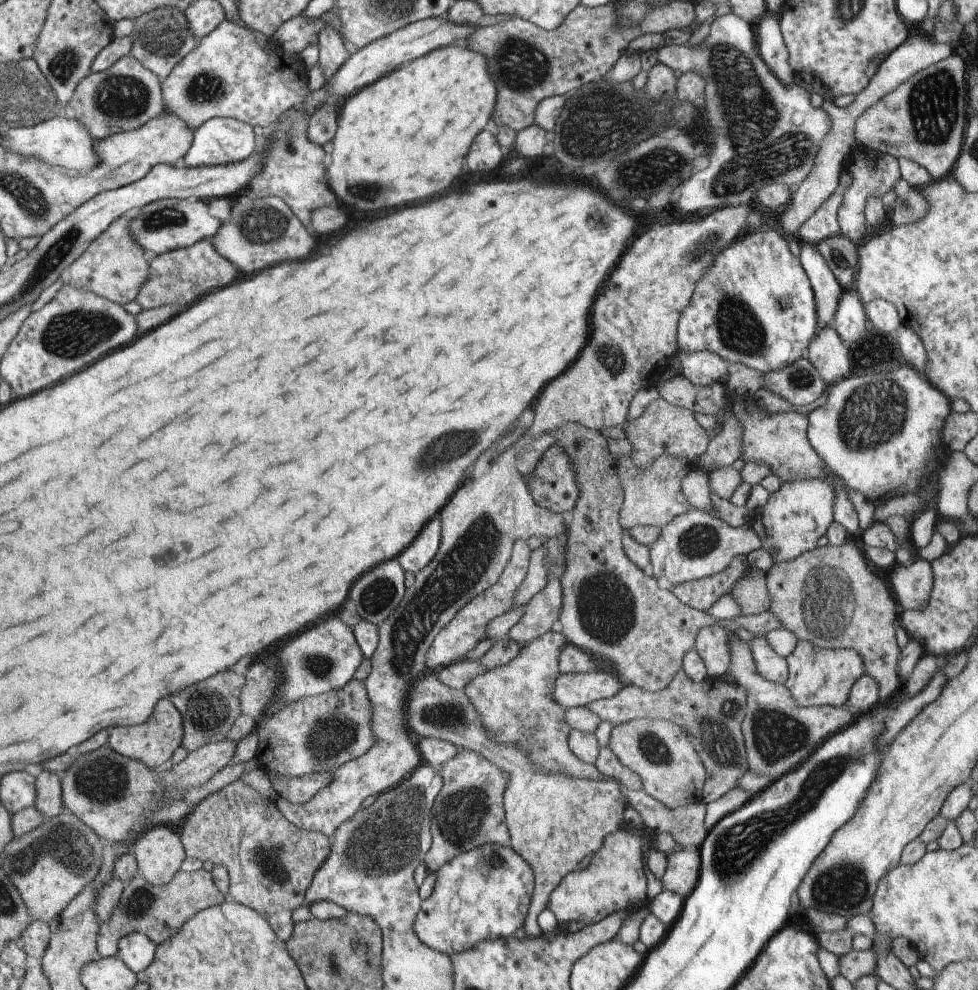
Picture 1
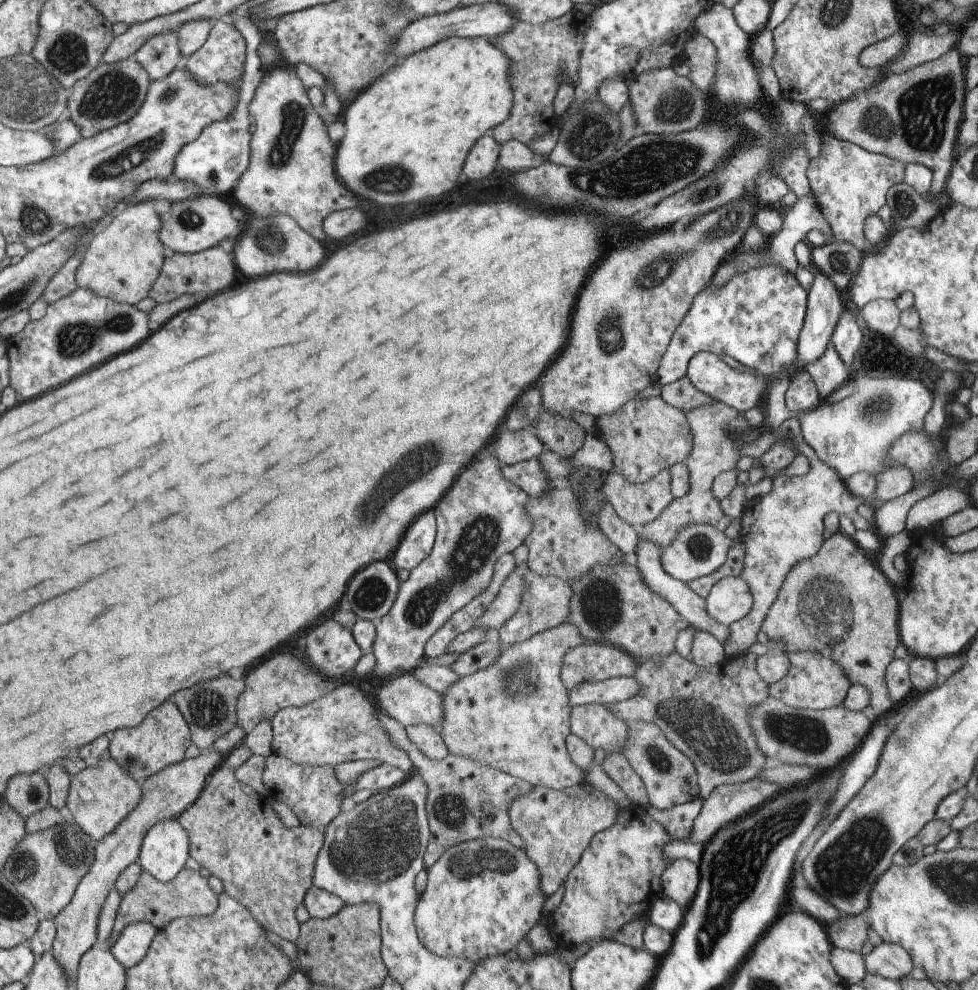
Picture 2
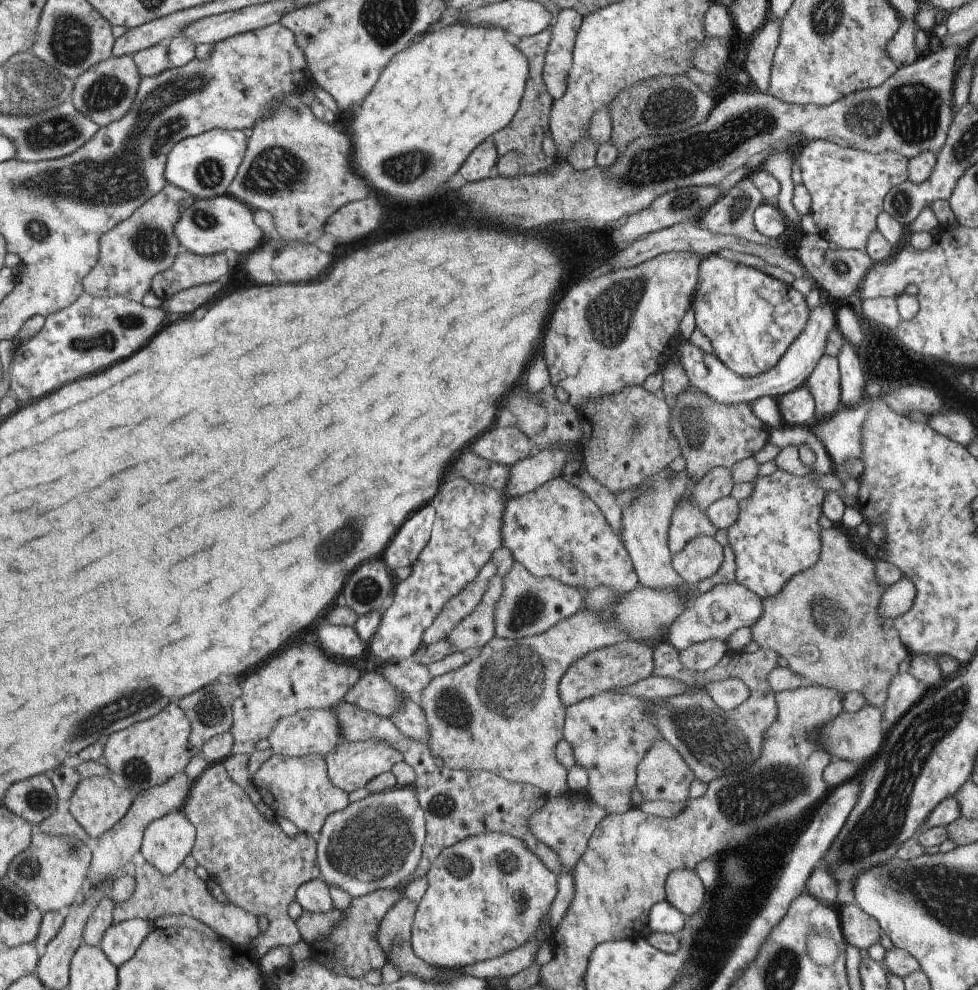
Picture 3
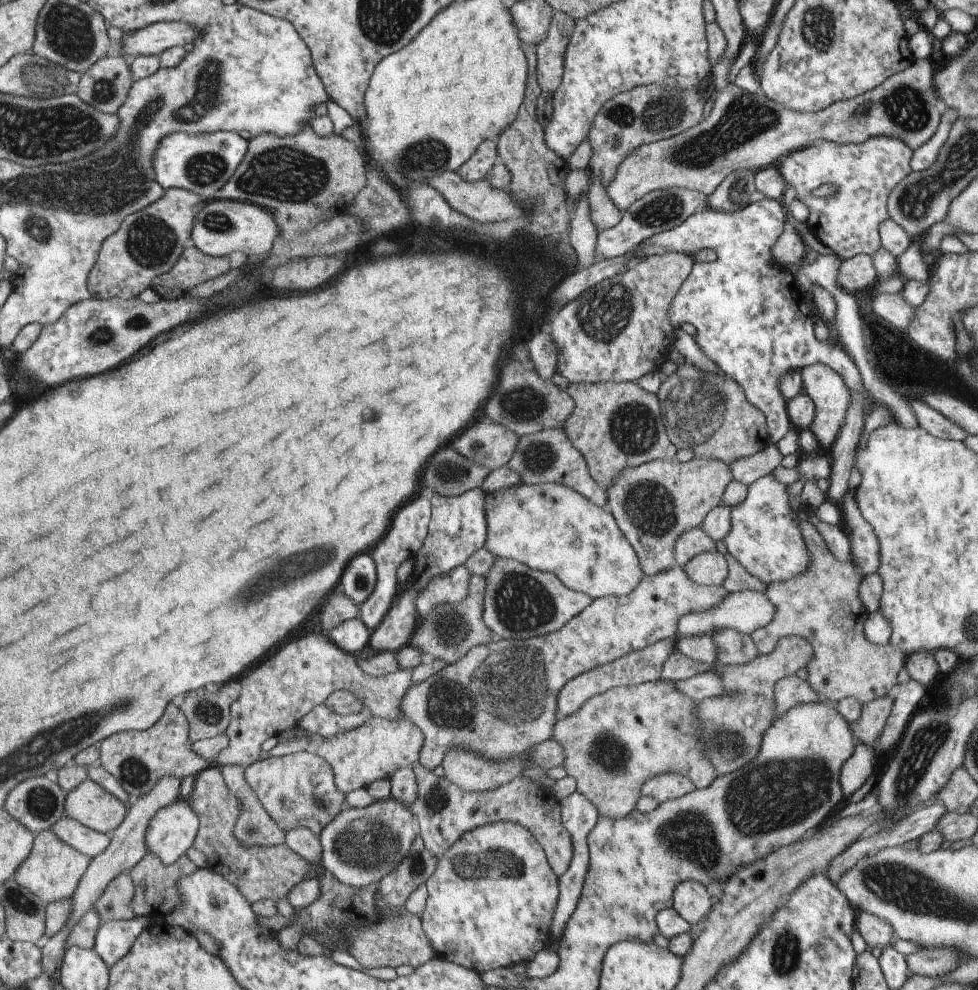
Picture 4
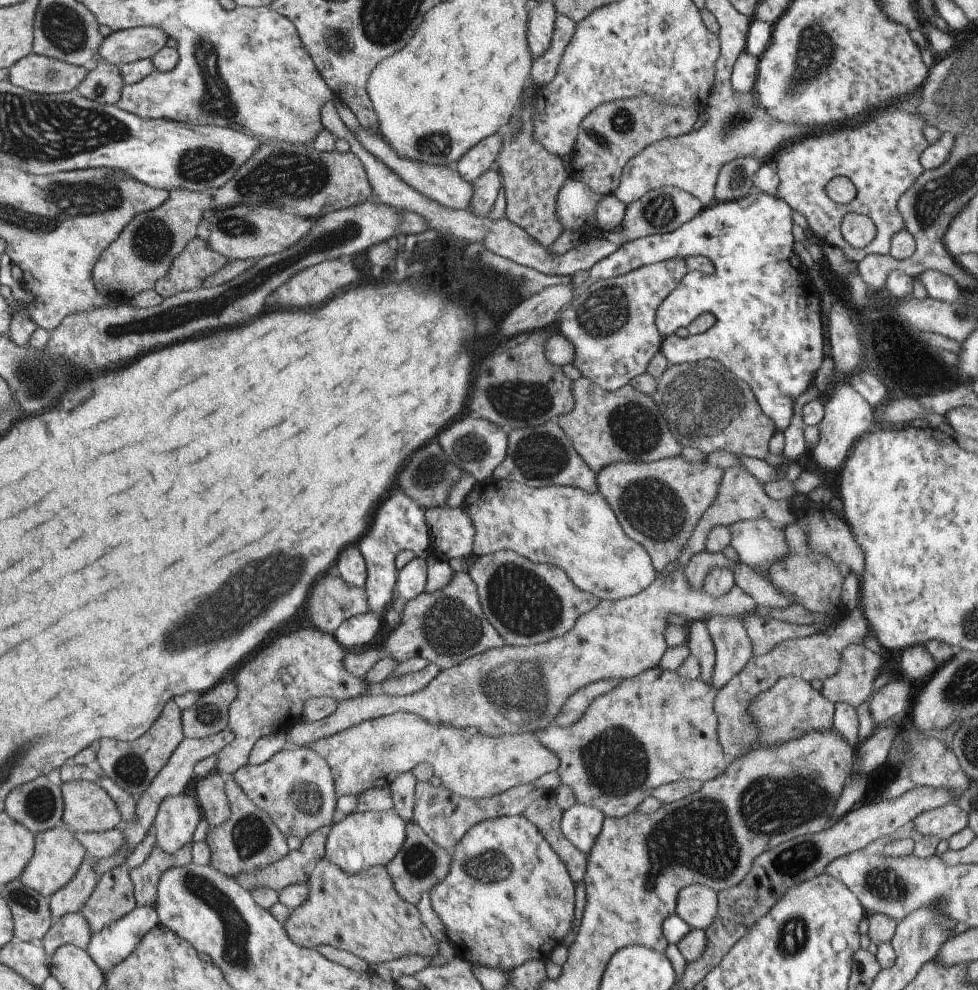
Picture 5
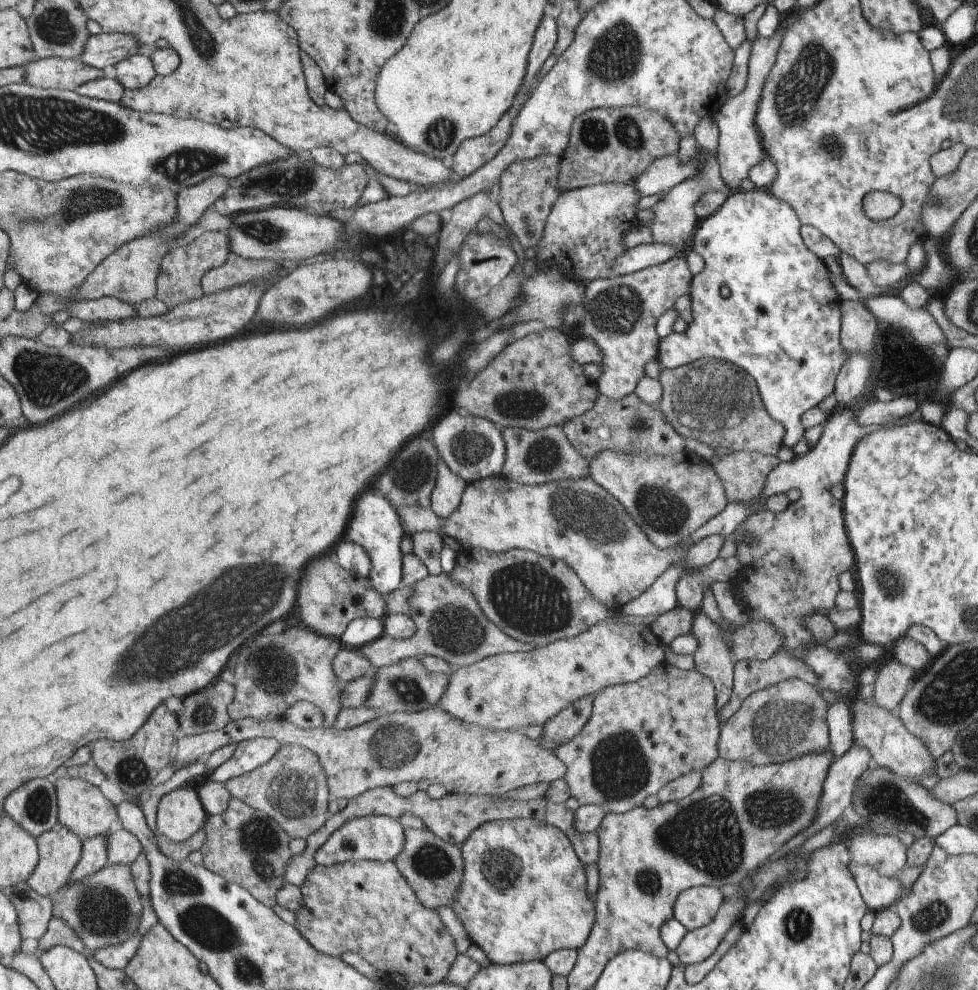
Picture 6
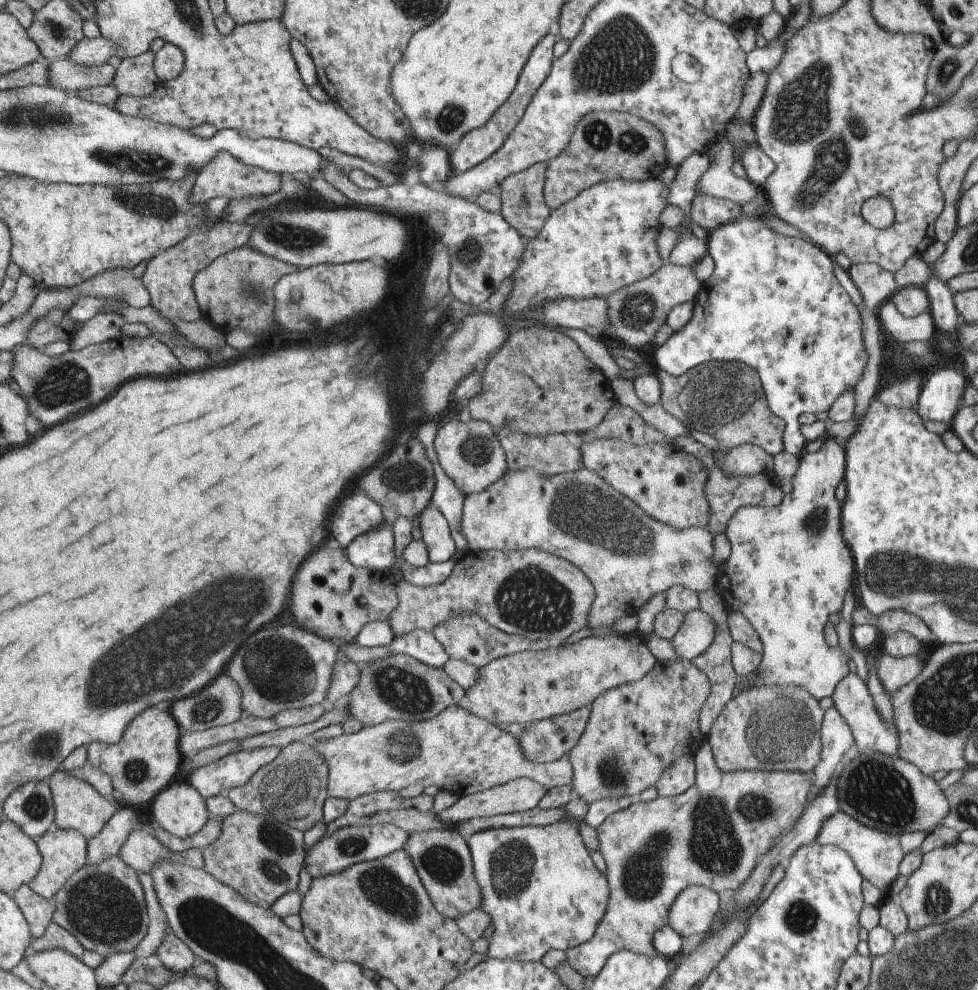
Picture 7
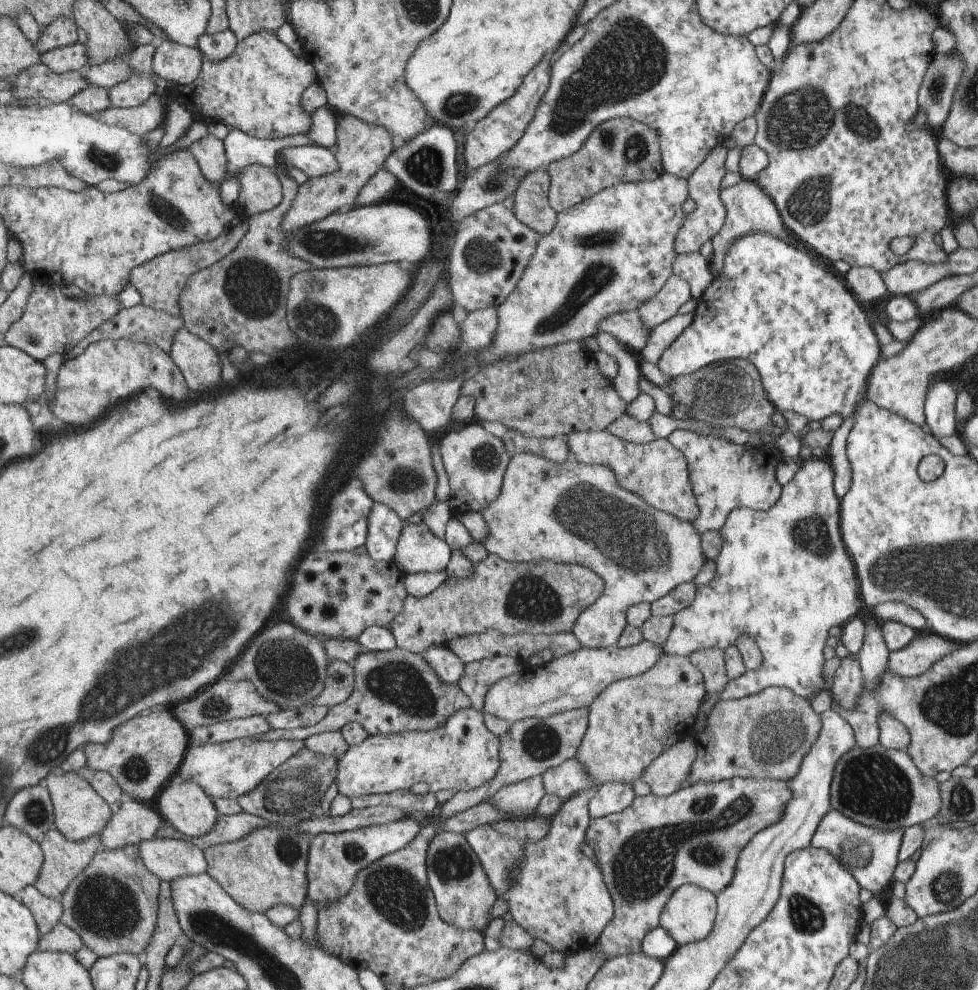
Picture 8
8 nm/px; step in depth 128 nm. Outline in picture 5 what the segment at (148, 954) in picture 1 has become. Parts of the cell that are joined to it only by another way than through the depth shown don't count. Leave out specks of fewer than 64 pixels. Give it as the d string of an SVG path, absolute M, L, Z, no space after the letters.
M152 906L137 907L108 927L92 934L84 950L103 972L125 960L139 941L158 924Z

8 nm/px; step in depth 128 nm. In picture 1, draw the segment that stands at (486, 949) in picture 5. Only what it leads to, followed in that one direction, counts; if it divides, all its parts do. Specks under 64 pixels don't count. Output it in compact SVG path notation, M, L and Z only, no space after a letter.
M485 843L457 854L436 871L429 896L420 902L412 924L416 937L434 951L454 955L477 943L513 936L524 925L534 876L510 846Z

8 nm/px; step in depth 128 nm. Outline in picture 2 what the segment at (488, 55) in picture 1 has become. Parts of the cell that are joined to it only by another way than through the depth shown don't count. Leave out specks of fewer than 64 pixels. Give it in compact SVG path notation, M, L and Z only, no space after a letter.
M571 10L541 25L515 22L506 33L489 40L510 58L508 81L512 86L512 109L510 115L489 132L499 146L507 141L517 141L528 146L555 126L552 100L561 77L565 77L574 86L578 54L587 27L587 12Z

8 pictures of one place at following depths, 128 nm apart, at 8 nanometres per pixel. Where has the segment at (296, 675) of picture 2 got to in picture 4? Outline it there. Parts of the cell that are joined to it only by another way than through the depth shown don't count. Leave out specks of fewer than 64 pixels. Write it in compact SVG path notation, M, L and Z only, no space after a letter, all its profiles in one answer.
M315 632L303 634L299 638L287 640L283 646L279 646L273 654L269 654L265 660L261 660L257 666L245 672L241 676L240 693L228 707L229 722L224 730L227 735L227 746L215 756L214 764L218 767L240 766L245 768L260 758L260 746L269 737L277 736L289 728L298 725L298 722L315 706L321 705L328 694L335 691L347 691L358 698L362 703L363 710L369 715L384 719L400 719L398 702L401 695L410 685L411 669L397 669L392 673L381 676L369 676L356 665L353 655L342 651L333 641Z

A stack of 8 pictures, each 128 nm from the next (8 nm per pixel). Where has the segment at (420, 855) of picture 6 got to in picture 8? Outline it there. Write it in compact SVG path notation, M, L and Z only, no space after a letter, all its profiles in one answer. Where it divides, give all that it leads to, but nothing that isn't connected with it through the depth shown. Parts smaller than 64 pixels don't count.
M447 831L435 833L432 840L429 841L428 849L426 850L425 864L428 887L433 895L439 918L448 925L453 925L460 929L471 929L478 933L483 932L490 922L489 910L491 910L491 906L495 902L496 894L494 893L494 888L489 884L481 863L478 862L477 855L467 844L463 834Z

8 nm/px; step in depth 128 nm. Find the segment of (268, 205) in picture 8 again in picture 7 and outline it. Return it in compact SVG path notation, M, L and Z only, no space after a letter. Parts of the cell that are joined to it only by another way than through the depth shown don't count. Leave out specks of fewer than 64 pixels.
M221 152L221 154L215 154L211 158L211 162L207 162L196 174L189 202L195 206L195 204L207 204L211 200L220 202L233 198L247 198L247 200L249 198L265 198L265 196L279 190L279 186L281 186L279 178L280 176L273 174L273 172L265 172L265 170L245 166L237 158L233 158L231 154Z

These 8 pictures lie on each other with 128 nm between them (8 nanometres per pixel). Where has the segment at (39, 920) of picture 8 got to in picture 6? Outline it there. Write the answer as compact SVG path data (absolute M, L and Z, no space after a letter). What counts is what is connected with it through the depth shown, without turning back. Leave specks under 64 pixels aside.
M17 882L4 891L15 907L20 938L37 940L43 936L49 919L52 917L51 897L42 897L27 888L26 882Z

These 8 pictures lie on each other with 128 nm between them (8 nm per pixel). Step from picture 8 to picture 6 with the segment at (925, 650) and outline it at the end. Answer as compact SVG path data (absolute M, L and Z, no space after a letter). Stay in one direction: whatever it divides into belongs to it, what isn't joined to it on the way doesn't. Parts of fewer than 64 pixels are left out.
M895 659L883 662L876 672L873 700L877 706L895 712L912 682L913 670Z

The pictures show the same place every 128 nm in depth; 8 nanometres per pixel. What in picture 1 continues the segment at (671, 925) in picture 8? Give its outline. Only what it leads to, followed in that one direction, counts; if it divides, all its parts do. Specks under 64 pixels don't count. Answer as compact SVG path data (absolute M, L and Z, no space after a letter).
M684 848L666 858L663 876L659 878L661 888L685 898L695 882L697 882L700 869L700 860L696 850Z

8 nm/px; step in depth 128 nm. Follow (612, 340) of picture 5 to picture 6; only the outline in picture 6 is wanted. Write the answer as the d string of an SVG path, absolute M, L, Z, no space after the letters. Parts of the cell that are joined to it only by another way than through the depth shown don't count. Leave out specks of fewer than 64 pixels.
M681 255L681 256L673 256L671 258L668 258L666 261L663 261L662 263L651 265L651 266L645 267L644 269L639 269L639 270L636 270L635 272L632 272L626 275L611 276L607 279L597 279L586 284L584 288L584 299L582 302L582 306L576 312L578 316L577 319L579 321L579 326L575 330L579 330L583 338L589 339L590 342L593 341L601 349L602 362L597 364L599 364L601 368L603 368L603 374L601 374L601 376L599 376L597 380L595 380L596 390L599 392L599 394L613 400L619 400L619 399L622 399L623 397L627 397L628 395L634 392L634 388L635 388L635 385L637 384L637 381L644 375L643 365L647 361L656 358L659 338L654 328L655 328L657 319L665 311L671 310L673 304L675 304L675 300L677 300L679 296L685 296L685 294L688 294L688 288L689 288L689 283L691 279L692 279L691 272L689 271L689 268L687 267L687 263L685 263L684 256Z

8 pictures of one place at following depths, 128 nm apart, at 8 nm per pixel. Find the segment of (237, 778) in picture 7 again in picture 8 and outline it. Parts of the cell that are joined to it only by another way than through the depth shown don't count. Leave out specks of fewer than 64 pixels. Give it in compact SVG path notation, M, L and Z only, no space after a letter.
M257 737L221 743L188 745L175 774L182 781L193 781L213 801L236 799L256 788L273 770L282 769L286 761L305 748L299 739L258 739Z

